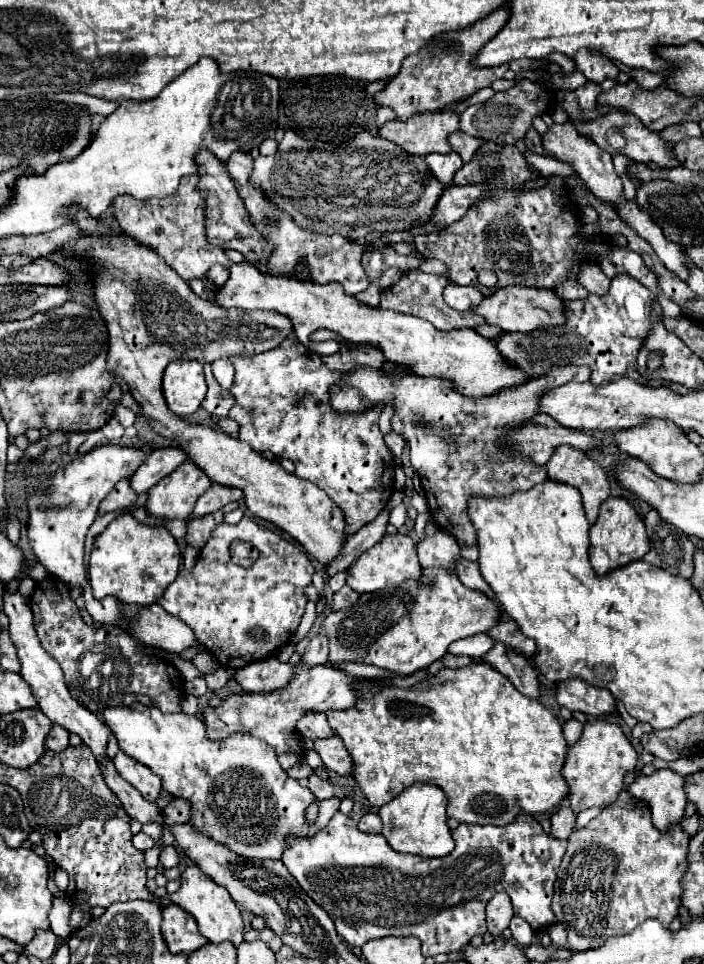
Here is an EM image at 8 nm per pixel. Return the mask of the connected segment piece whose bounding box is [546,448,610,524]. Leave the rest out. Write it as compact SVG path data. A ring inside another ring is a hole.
M558 448L558 454L550 458L546 470L550 480L580 490L586 518L590 524L594 524L598 520L598 508L602 500L610 496L610 482L602 466L576 448Z

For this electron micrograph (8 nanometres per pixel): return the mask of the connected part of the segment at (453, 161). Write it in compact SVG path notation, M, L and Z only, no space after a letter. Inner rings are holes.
M456 152L428 154L428 156L424 156L424 162L426 162L428 170L432 172L432 176L444 186L450 186L454 174L462 168L462 160Z

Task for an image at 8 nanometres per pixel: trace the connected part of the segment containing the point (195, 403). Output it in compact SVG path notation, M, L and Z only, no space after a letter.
M178 360L170 362L164 370L162 392L168 408L186 418L194 414L206 396L206 380L204 368L198 360Z

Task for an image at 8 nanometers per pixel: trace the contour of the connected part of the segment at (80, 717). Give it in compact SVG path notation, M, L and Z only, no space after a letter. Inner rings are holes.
M6 592L6 596L4 596L4 614L10 620L8 632L10 632L10 638L12 638L14 646L16 646L16 650L18 650L18 658L20 658L20 664L22 664L20 676L32 686L32 694L38 700L40 710L54 724L62 724L68 732L78 734L82 738L82 742L90 746L90 750L94 752L94 756L98 760L102 760L102 756L106 756L106 740L110 736L110 728L104 726L92 712L88 712L80 702L76 702L70 696L70 690L68 690L68 686L64 682L64 674L62 674L58 662L54 662L48 656L48 652L38 644L38 638L34 636L30 602L26 598L22 598L20 592L14 592L14 594L12 592Z

